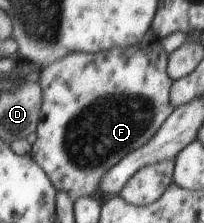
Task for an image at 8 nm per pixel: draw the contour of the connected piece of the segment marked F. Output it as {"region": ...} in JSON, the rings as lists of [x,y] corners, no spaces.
{"region":[[[147,33],[143,37],[142,41],[131,45],[131,47],[115,47],[111,51],[101,51],[99,53],[85,53],[85,51],[77,51],[77,53],[71,53],[67,55],[67,58],[61,59],[61,61],[52,63],[50,66],[46,66],[40,73],[39,82],[41,84],[44,93],[44,102],[41,108],[40,120],[38,123],[37,137],[33,144],[32,156],[35,161],[43,167],[43,171],[47,172],[47,175],[51,178],[51,183],[55,184],[55,189],[65,191],[71,195],[71,199],[75,201],[78,197],[83,196],[98,196],[99,189],[101,189],[101,181],[103,177],[110,171],[115,165],[118,165],[122,159],[125,159],[127,155],[145,147],[151,139],[157,135],[161,126],[170,118],[170,115],[174,113],[176,107],[172,104],[172,87],[174,86],[174,80],[168,73],[168,63],[170,62],[170,54],[163,49],[159,38],[154,33]]]}

